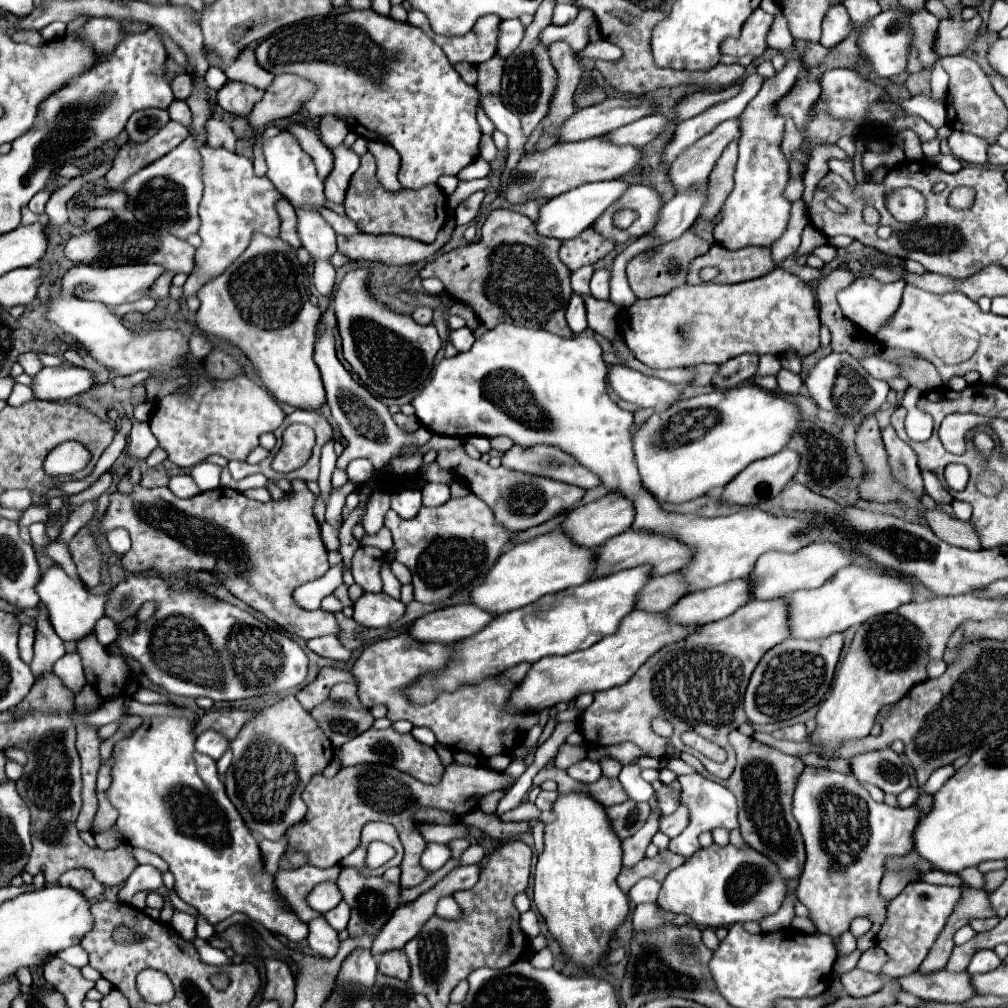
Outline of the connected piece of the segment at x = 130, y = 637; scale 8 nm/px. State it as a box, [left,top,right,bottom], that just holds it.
[107,574,307,702]

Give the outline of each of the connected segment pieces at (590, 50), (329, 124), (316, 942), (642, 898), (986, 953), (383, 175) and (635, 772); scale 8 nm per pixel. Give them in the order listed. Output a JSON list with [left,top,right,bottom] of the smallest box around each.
[[581,40,623,60],[319,114,349,148],[307,916,341,958],[629,878,661,904],[967,950,1001,974],[367,142,401,190],[619,764,653,802]]

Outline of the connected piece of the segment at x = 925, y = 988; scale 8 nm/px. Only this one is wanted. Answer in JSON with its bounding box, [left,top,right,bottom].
[899,972,977,1004]

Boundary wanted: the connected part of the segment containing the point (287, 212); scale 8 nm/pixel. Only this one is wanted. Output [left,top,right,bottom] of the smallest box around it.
[277,200,301,248]

